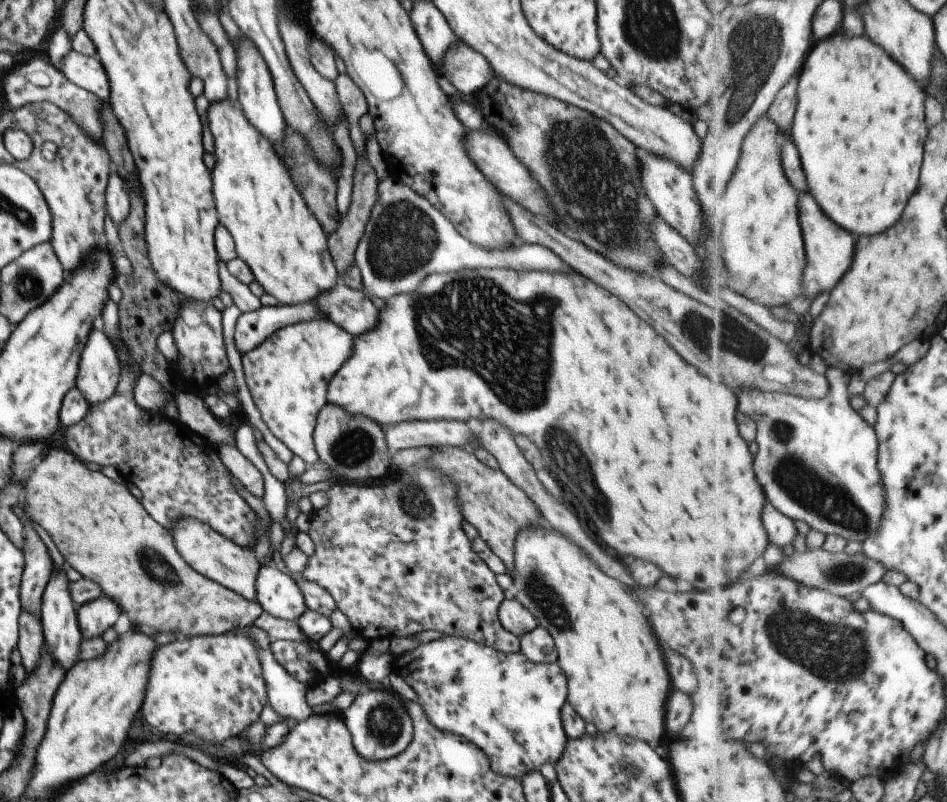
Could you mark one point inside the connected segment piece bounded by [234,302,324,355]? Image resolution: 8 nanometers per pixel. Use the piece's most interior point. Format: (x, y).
(252, 328)

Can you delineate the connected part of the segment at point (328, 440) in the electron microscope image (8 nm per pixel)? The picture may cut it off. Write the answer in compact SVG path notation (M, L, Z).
M326 404L318 413L313 440L320 461L336 472L338 480L368 480L391 472L393 453L386 444L384 428L366 416L352 416L340 406Z

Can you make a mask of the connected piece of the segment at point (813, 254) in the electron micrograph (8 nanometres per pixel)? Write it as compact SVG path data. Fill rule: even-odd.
M810 192L800 194L800 218L804 220L804 232L808 232L808 254L810 254L806 294L816 298L822 292L834 290L836 284L844 278L844 274L852 268L856 244L854 236L848 230L840 228L830 216L826 216L826 212L820 208L818 200Z

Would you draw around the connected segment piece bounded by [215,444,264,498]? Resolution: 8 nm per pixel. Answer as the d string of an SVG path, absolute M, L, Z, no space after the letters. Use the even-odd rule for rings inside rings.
M218 444L215 447L222 464L228 468L234 477L240 480L242 486L250 494L254 494L256 498L262 498L264 496L264 480L252 462L236 448L236 445Z

